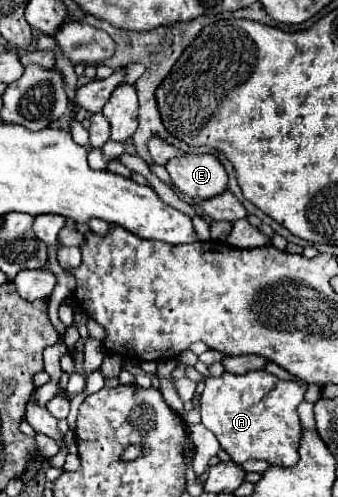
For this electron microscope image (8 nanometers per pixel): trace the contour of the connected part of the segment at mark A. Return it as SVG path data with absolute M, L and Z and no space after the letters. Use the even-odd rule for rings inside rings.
M266 370L238 376L224 372L218 378L206 378L200 402L202 424L218 438L220 446L236 464L246 460L266 460L276 466L294 466L300 460L298 442L302 434L296 406L304 400L304 392L304 382L286 382Z

